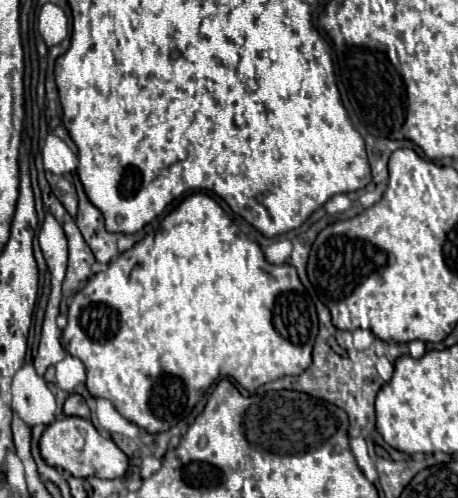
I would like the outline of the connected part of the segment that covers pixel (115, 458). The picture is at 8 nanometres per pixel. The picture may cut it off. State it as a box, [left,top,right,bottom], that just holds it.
[39,417,129,479]

